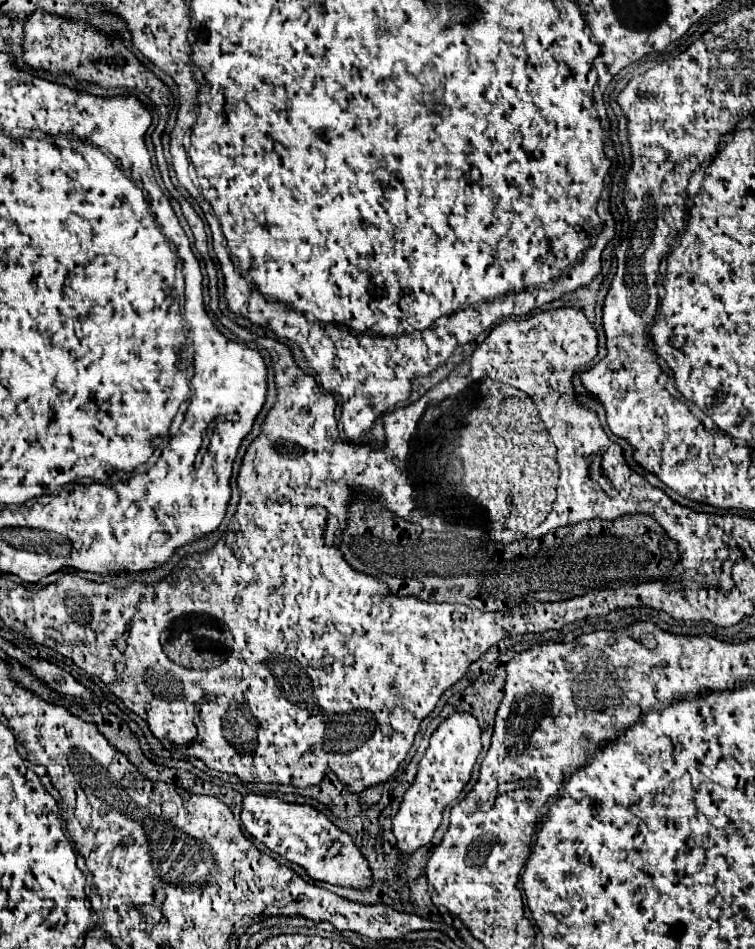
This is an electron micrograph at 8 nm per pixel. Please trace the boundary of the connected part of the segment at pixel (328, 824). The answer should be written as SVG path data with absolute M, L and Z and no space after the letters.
M249 792L247 796L243 796L241 820L251 836L255 836L259 842L263 842L269 850L277 852L285 860L303 866L309 878L355 888L363 888L369 884L369 866L349 834L337 828L323 812L317 812L313 806L289 804L273 796Z

